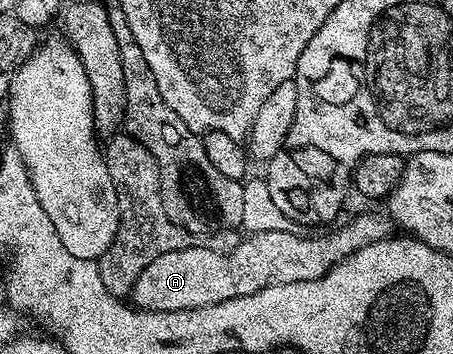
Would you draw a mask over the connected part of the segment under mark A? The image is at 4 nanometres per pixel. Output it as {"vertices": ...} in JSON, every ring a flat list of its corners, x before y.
{"vertices":[[385,212,362,213,359,217,352,218,347,225,340,226,335,233,328,234,327,237,301,237,300,234,289,233,286,229,266,229,263,233,252,234,251,237,243,236,238,246,229,251,211,249,205,244,196,243,180,251,159,253,146,264,144,271,140,271,132,290,133,304,139,309,148,311,179,313,182,309,199,309,228,299,259,293,264,287,308,283,312,279,323,277,329,269,333,269,345,257,350,257,356,251,372,243,385,240,386,237,391,236,391,233,392,222]]}

